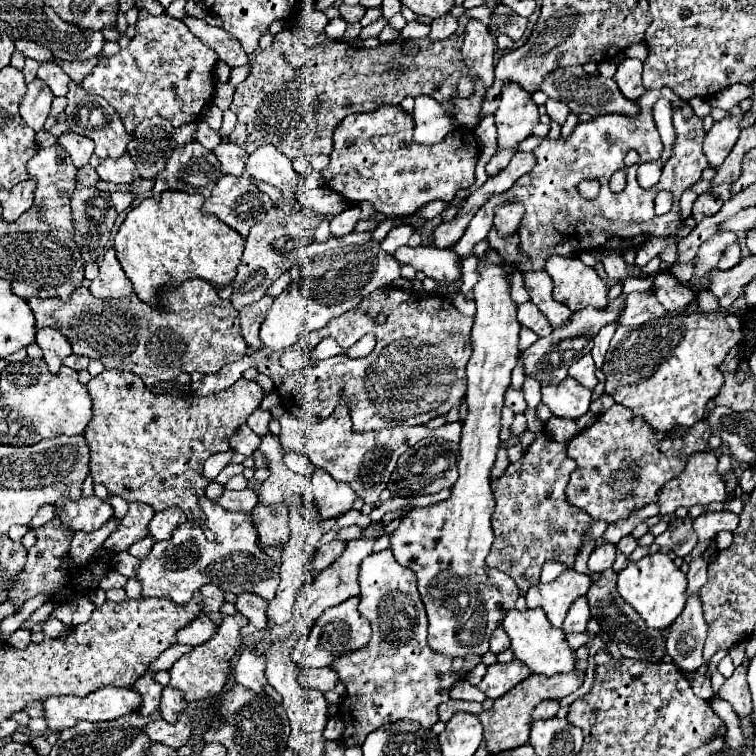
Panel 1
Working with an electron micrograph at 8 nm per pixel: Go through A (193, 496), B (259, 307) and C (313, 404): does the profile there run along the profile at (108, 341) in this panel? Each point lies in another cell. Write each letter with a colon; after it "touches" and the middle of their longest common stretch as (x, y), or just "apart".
A: touches (131, 372)
B: touches (240, 330)
C: touches (224, 365)

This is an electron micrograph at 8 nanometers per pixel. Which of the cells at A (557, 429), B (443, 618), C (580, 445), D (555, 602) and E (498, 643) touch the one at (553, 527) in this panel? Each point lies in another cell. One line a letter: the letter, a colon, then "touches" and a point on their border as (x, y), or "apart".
A: touches (550, 438)
B: touches (492, 544)
C: touches (567, 485)
D: touches (530, 586)
E: apart

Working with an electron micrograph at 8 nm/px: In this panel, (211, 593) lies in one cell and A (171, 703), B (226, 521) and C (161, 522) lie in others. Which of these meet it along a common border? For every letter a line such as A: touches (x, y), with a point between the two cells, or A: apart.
A: apart
B: touches (212, 583)
C: apart

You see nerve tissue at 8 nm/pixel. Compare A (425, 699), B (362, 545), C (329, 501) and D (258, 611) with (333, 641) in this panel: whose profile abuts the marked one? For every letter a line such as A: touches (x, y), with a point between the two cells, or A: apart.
A: touches (368, 640)
B: touches (324, 611)
C: apart
D: apart

